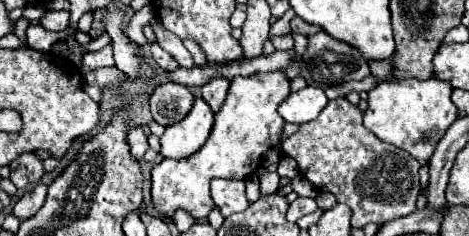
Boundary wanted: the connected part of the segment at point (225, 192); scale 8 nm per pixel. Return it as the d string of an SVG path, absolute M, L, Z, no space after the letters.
M212 179L212 199L224 217L240 213L250 205L250 201L246 199L244 181Z

